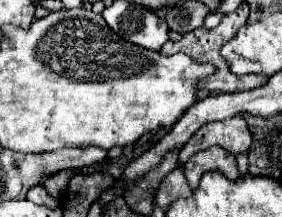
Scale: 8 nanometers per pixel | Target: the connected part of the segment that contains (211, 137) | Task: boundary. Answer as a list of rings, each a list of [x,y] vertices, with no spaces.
[[[241,116],[229,118],[225,122],[211,122],[209,126],[197,130],[197,134],[193,134],[193,138],[189,138],[189,142],[181,148],[179,164],[183,166],[193,154],[213,146],[221,146],[233,156],[239,156],[249,152],[251,144],[253,144],[251,132]]]

